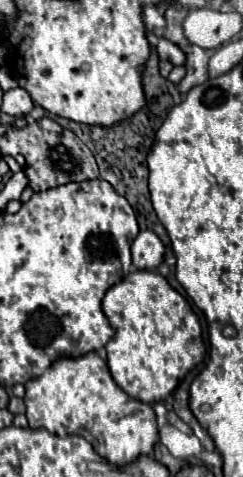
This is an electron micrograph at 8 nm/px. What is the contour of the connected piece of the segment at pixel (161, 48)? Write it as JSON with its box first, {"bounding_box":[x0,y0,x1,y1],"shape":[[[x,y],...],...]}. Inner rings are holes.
{"bounding_box":[156,38,186,66],"shape":[[[158,38],[156,52],[158,52],[160,60],[168,60],[168,62],[172,62],[174,66],[182,66],[182,64],[186,62],[184,52],[182,52],[176,44],[172,44],[170,40],[166,40],[166,38]]]}

